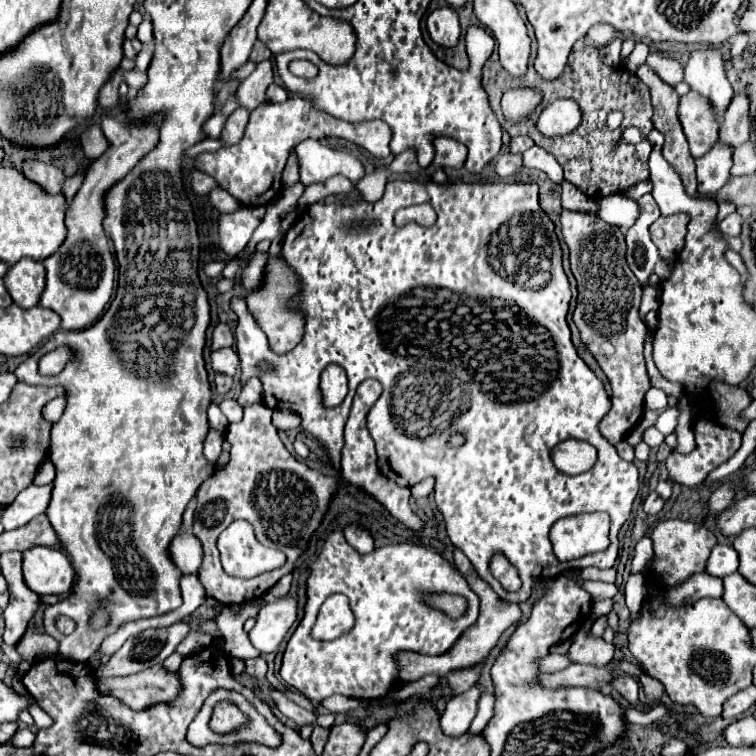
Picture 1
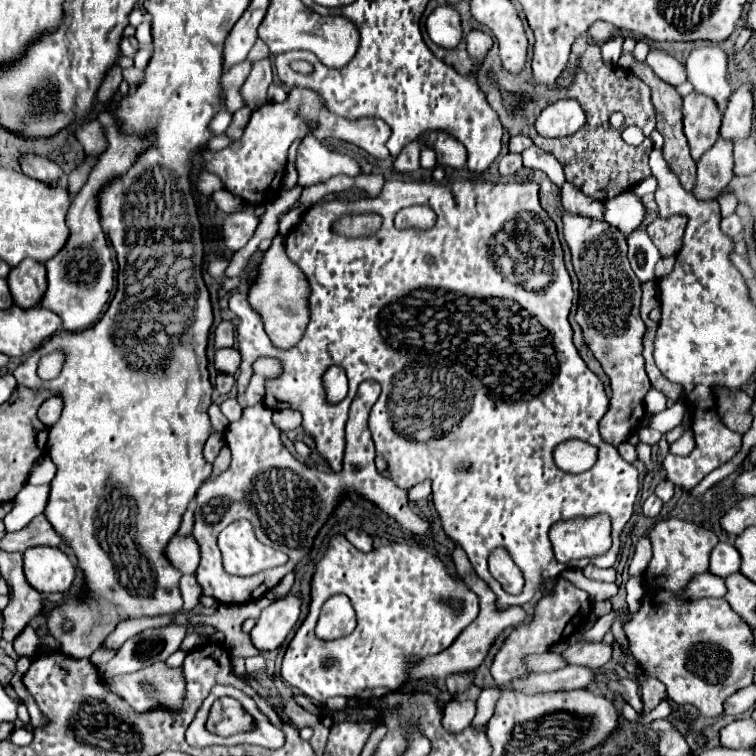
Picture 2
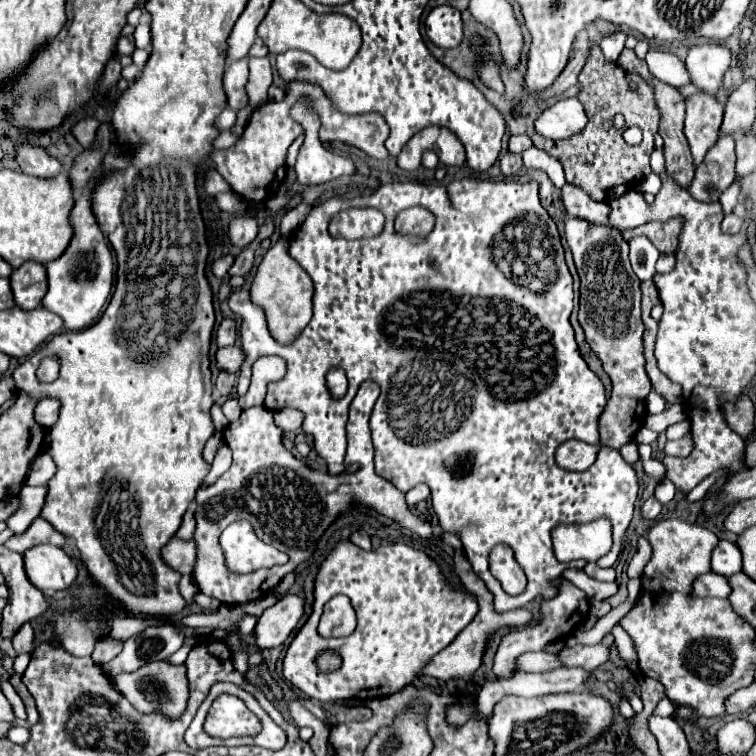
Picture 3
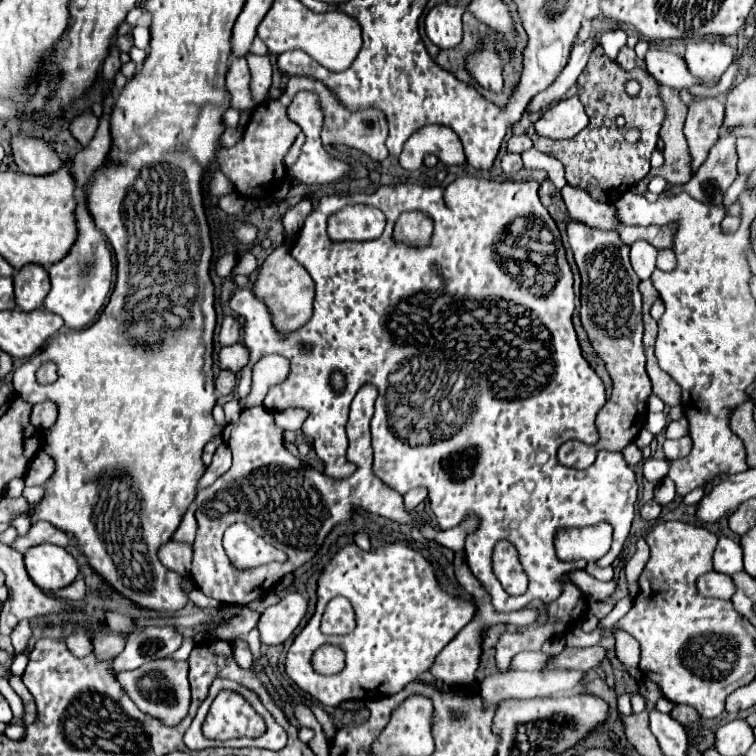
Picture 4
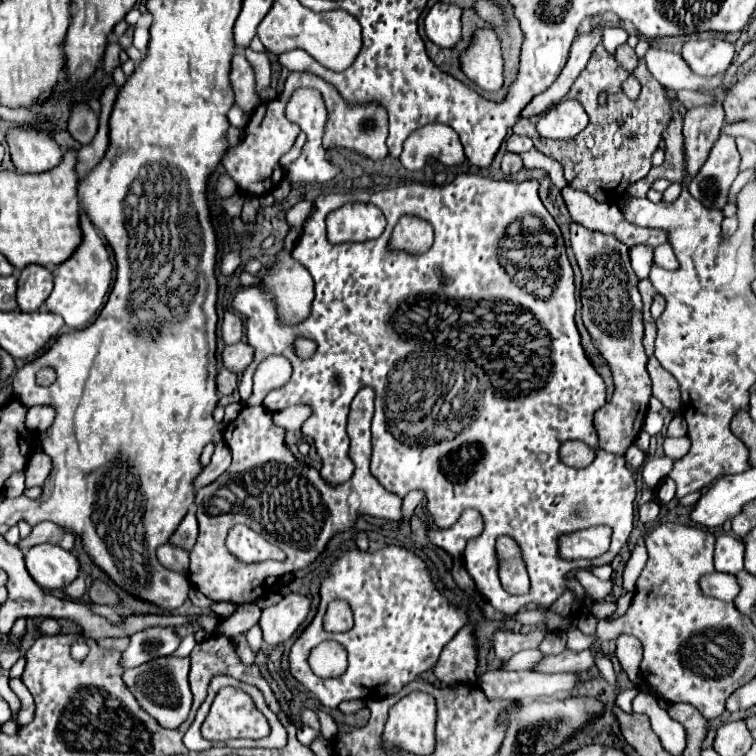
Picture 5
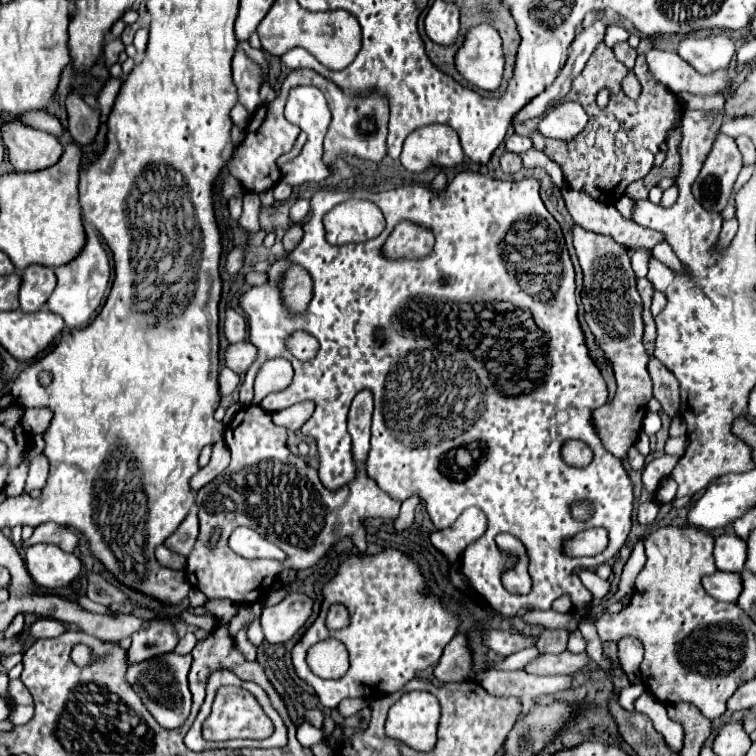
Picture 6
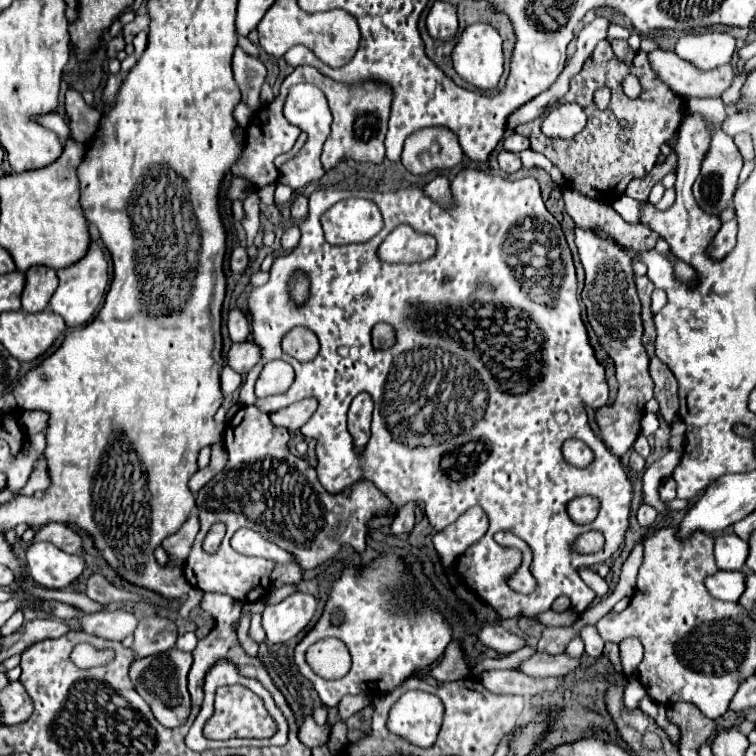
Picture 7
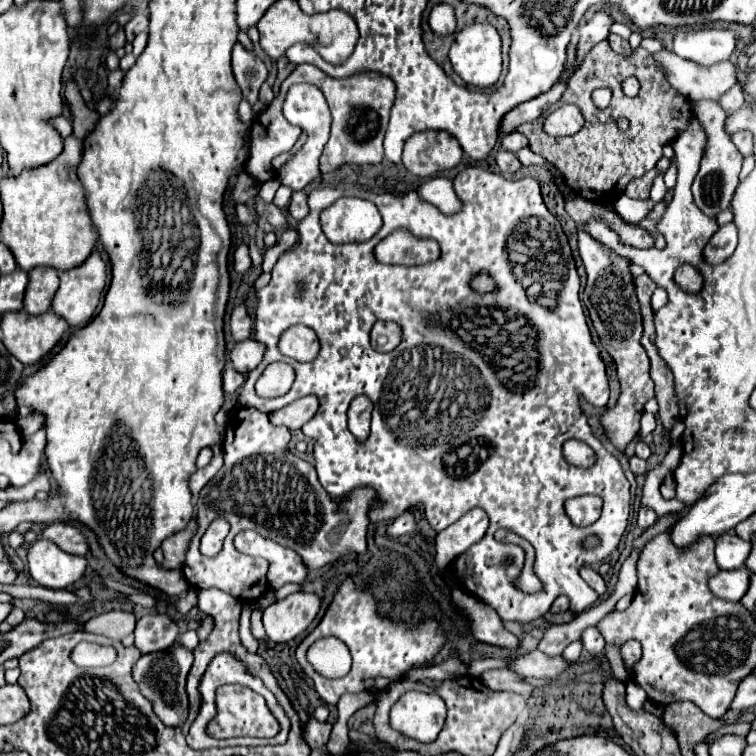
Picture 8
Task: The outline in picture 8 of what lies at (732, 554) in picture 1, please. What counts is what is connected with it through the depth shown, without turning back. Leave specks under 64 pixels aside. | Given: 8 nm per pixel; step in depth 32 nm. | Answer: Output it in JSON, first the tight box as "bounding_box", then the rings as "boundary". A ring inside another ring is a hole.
{"bounding_box":[716,532,750,570],"boundary":[[[734,532],[720,534],[716,538],[716,564],[720,570],[738,570],[750,554],[750,542],[744,542]]]}

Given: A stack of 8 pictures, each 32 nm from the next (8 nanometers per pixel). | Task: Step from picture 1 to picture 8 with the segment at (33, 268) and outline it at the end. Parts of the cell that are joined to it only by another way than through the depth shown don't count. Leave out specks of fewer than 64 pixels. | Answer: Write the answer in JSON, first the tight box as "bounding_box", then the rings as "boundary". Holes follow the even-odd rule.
{"bounding_box":[24,266,58,314],"boundary":[[[38,266],[30,270],[30,280],[24,294],[24,310],[28,314],[42,314],[50,308],[52,296],[58,288],[58,272],[54,268]]]}

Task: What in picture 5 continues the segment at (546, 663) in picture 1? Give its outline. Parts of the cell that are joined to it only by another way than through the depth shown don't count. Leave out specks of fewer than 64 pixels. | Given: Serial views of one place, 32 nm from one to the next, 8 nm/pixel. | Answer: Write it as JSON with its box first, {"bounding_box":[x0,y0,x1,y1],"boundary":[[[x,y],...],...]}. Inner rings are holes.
{"bounding_box":[504,650,544,670],"boundary":[[[522,650],[522,652],[514,654],[504,668],[506,670],[530,670],[530,668],[538,666],[538,662],[542,662],[542,658],[544,658],[544,654],[540,650]]]}

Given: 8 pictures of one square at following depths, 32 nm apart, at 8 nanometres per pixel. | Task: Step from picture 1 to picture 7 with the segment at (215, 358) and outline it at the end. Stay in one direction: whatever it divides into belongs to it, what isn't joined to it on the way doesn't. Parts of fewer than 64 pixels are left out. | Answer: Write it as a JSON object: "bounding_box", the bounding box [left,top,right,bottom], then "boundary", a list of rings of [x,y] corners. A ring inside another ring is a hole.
{"bounding_box":[226,340,260,374],"boundary":[[[250,340],[232,344],[232,348],[226,354],[228,366],[238,374],[246,374],[258,362],[258,358],[260,358],[260,348],[256,348],[256,344],[252,344]]]}

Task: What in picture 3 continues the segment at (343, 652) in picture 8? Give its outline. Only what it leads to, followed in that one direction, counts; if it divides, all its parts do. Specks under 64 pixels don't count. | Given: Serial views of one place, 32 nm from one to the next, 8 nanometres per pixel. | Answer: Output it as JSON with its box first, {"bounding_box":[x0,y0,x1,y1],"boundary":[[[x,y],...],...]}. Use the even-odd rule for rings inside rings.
{"bounding_box":[318,652,340,672],"boundary":[[[324,652],[320,658],[318,658],[318,668],[328,672],[328,670],[334,670],[340,666],[340,658],[334,654],[334,652]]]}

